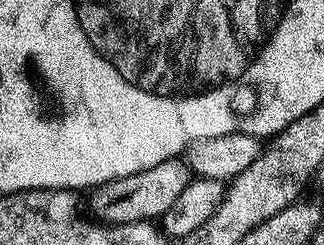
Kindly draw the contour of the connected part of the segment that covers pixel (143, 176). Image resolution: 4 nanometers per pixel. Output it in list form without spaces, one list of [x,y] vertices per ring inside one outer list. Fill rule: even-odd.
[[[177,157],[156,164],[156,168],[144,168],[144,172],[117,178],[104,186],[95,186],[91,193],[94,195],[90,198],[90,206],[95,212],[93,215],[103,223],[111,225],[161,219],[168,212],[168,208],[172,208],[172,203],[180,197],[180,192],[188,188],[191,177],[189,165],[181,157]]]

